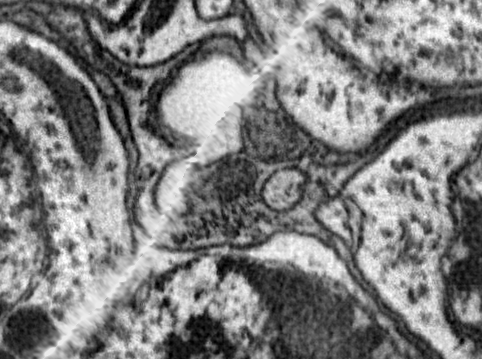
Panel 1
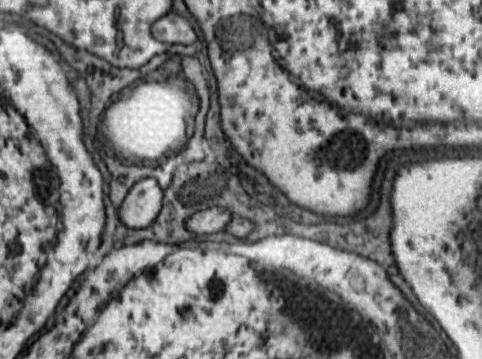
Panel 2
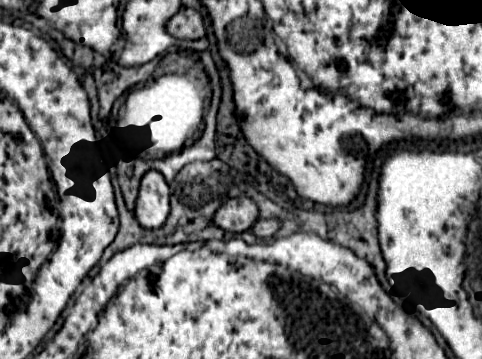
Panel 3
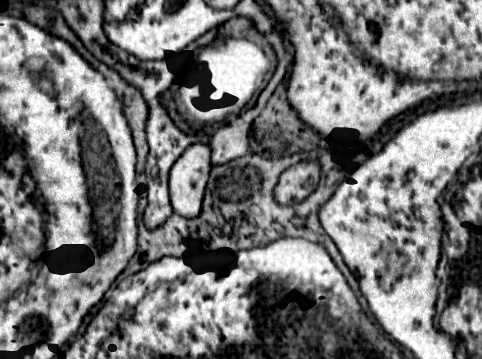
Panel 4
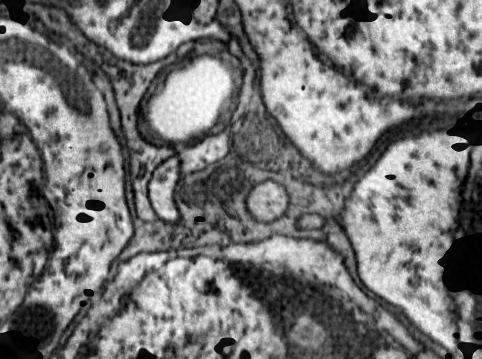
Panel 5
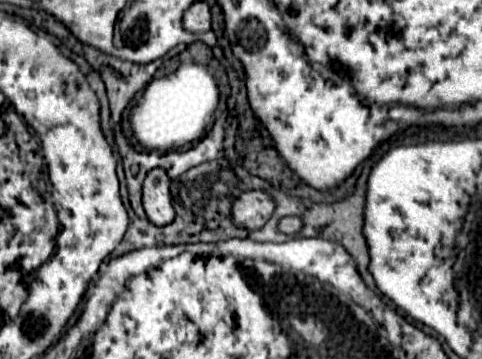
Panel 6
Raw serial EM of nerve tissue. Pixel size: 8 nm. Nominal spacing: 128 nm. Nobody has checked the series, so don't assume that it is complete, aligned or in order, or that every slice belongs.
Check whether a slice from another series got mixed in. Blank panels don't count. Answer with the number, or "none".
none

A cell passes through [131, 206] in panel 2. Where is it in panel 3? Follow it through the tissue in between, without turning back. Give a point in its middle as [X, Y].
[152, 208]

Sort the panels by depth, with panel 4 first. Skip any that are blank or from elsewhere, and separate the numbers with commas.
4, 1, 5, 6, 3, 2

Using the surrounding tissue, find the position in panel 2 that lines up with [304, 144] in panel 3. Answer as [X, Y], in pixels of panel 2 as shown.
[304, 144]

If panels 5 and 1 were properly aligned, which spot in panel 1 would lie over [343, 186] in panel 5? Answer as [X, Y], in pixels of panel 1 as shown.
[347, 182]

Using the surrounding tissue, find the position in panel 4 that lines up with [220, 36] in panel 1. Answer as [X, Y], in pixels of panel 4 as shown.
[224, 32]

